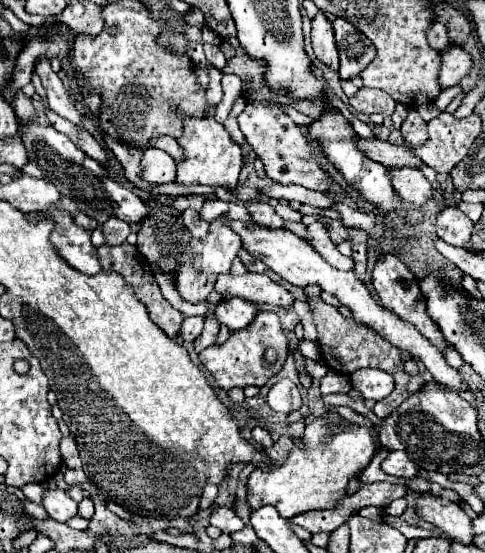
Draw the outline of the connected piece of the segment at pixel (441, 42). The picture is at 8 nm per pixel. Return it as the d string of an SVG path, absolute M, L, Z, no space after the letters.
M437 22L435 26L431 26L431 30L427 32L427 40L431 42L431 46L435 46L435 50L445 50L451 42L449 42L449 30L447 26L443 26L441 22Z

